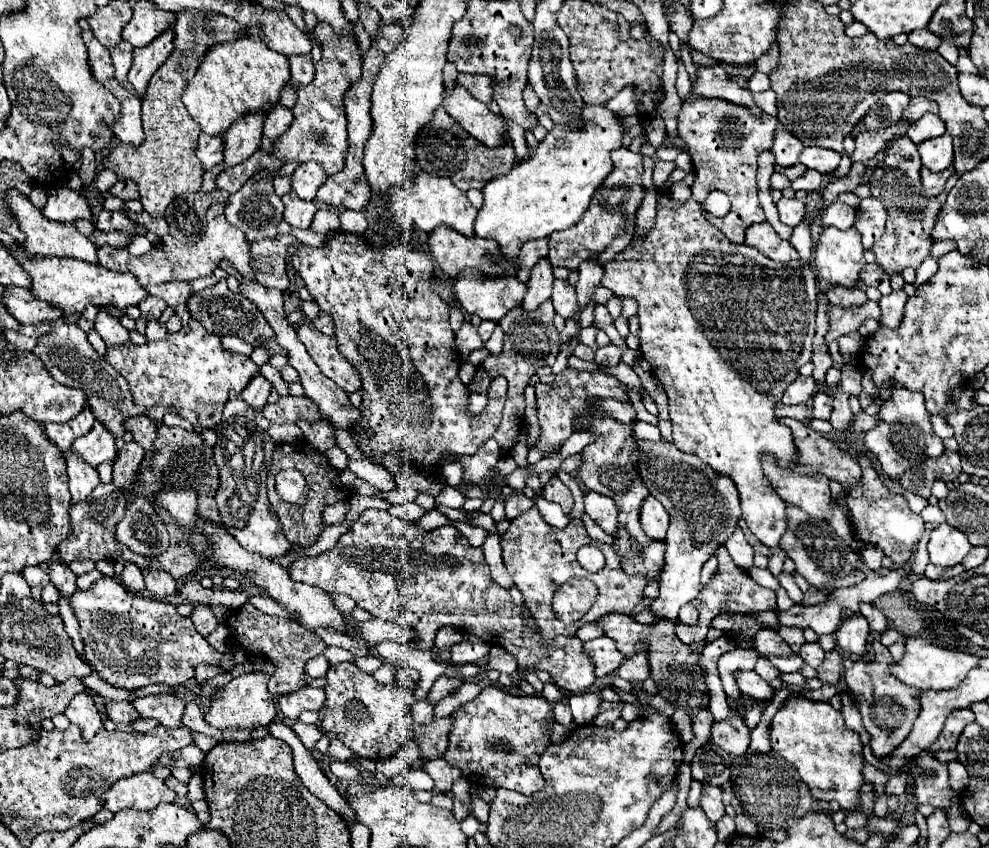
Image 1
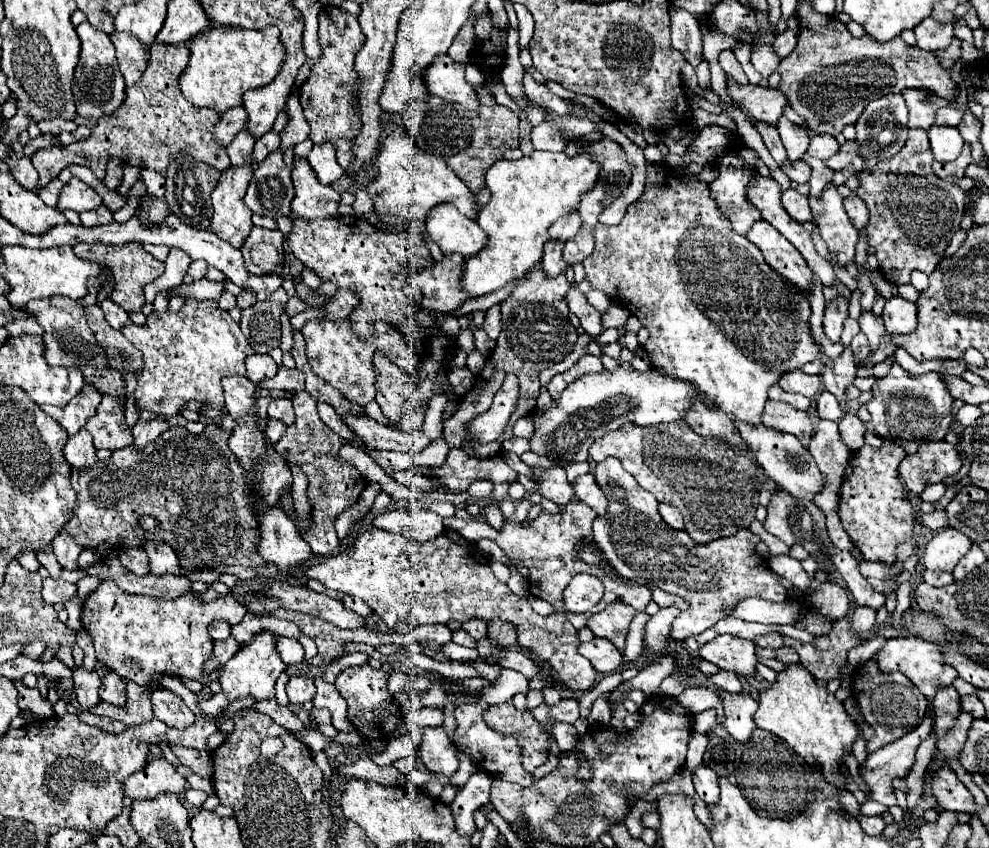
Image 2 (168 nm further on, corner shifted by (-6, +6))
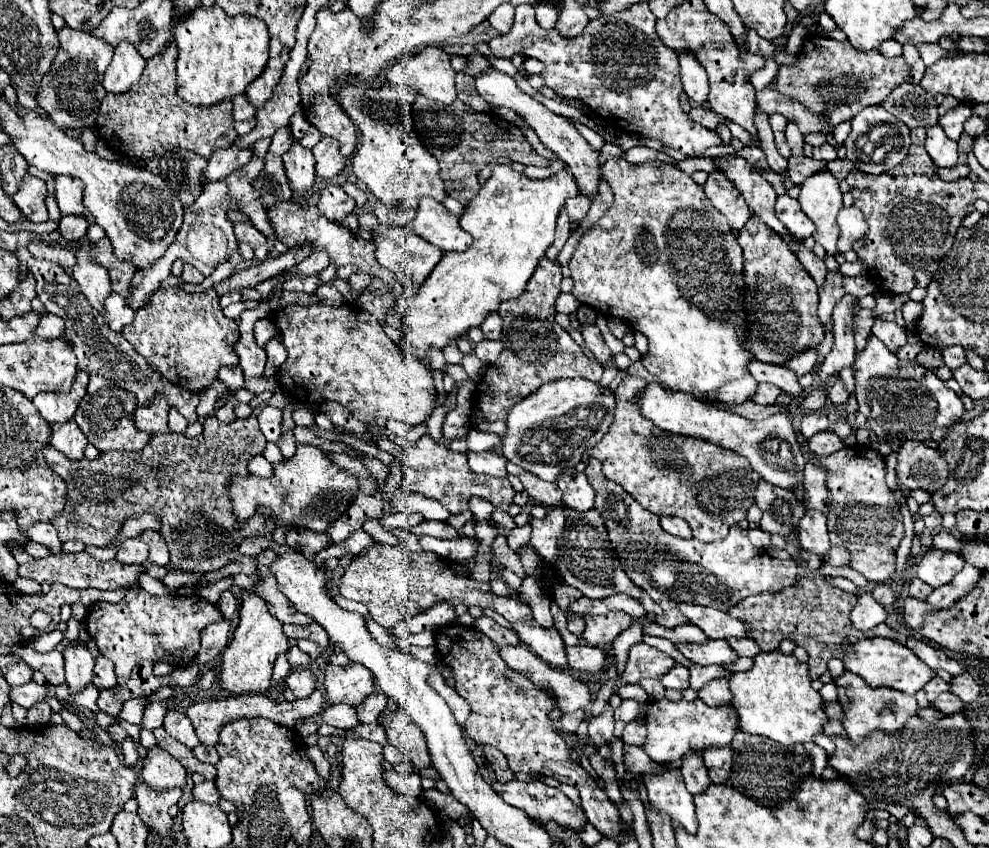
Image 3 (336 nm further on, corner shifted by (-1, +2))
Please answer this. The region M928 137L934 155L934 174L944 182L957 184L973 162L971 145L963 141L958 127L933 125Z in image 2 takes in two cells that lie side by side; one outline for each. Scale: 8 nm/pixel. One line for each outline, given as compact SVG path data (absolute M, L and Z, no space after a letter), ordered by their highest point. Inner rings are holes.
M933 125L928 130L928 137L934 161L943 163L956 160L961 155L963 145L966 144L958 127Z
M963 145L961 155L953 162L933 162L933 172L940 180L950 184L957 184L965 177L967 167L973 162L971 145Z

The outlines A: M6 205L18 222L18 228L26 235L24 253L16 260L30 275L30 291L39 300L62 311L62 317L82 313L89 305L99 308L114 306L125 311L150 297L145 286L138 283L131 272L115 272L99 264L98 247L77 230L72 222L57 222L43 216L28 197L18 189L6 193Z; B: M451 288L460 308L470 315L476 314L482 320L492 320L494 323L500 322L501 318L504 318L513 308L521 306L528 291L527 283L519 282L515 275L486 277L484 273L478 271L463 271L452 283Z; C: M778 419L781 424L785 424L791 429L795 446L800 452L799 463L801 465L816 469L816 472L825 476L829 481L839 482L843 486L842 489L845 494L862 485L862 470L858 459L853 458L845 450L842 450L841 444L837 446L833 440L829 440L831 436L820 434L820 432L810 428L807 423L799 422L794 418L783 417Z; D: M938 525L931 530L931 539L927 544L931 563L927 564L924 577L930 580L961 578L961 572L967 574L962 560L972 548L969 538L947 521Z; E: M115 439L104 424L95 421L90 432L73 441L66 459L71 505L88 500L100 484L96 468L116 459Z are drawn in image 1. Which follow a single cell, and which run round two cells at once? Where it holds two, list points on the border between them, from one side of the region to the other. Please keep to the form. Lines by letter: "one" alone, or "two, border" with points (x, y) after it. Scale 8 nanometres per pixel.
A: two, border (23, 253), (30, 256), (43, 255), (77, 258), (98, 264)
B: one
C: one
D: two, border (931, 563), (943, 567), (961, 563)
E: two, border (68, 455), (79, 456), (95, 469)

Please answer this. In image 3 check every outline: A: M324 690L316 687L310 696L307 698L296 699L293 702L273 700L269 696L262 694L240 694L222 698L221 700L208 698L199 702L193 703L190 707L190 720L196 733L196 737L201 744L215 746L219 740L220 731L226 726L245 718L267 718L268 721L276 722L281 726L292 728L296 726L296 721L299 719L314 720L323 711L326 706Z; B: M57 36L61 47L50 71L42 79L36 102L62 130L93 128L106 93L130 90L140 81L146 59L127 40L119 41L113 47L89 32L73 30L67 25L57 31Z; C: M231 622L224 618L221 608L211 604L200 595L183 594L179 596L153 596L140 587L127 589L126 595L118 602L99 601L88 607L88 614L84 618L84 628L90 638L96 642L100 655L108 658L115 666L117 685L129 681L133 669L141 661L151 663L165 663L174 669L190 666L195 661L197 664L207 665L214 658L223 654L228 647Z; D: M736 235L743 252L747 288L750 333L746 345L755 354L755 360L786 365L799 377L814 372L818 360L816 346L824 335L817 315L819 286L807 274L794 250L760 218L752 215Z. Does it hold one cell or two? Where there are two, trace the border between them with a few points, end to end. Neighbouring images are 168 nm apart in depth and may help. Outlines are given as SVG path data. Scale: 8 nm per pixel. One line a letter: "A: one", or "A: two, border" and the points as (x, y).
A: one
B: two, border (115, 47), (103, 73), (102, 85), (107, 92)
C: two, border (225, 619), (210, 622), (201, 630), (200, 646), (194, 658), (195, 660)
D: two, border (815, 347), (803, 349), (790, 357), (785, 364)

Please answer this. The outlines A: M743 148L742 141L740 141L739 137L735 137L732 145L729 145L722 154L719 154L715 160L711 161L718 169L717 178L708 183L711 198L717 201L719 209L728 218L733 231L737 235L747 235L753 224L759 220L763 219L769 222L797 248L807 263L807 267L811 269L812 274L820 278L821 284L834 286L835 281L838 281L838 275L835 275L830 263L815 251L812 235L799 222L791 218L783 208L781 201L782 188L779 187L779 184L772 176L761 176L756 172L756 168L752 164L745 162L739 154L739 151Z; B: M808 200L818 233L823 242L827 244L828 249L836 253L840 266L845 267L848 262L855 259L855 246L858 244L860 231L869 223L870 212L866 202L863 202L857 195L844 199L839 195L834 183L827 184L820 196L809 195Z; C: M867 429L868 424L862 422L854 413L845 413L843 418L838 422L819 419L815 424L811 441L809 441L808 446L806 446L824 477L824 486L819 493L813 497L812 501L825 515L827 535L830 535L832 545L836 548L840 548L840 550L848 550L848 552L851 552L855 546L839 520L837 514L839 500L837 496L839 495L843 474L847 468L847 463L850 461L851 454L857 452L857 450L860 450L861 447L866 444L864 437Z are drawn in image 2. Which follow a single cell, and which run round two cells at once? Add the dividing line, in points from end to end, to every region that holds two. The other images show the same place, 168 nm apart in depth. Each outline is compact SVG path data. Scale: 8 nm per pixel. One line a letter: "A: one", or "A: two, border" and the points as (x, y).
A: two, border (756, 172), (748, 182), (746, 197), (761, 214), (762, 218)
B: two, border (844, 199), (842, 202), (844, 212), (859, 231)
C: two, border (838, 422), (837, 431), (839, 437), (852, 452)

